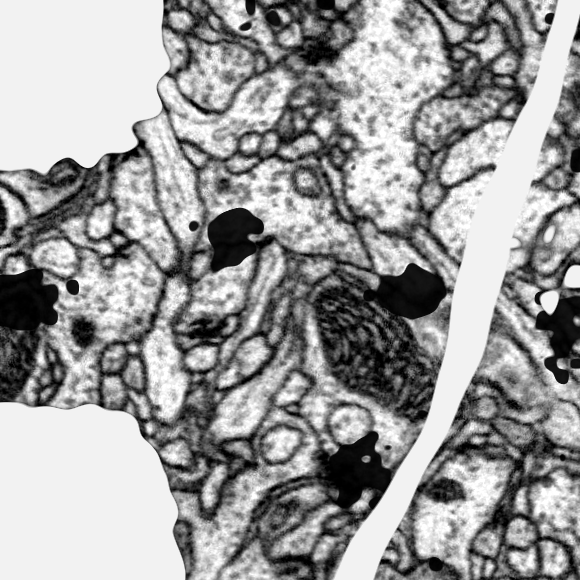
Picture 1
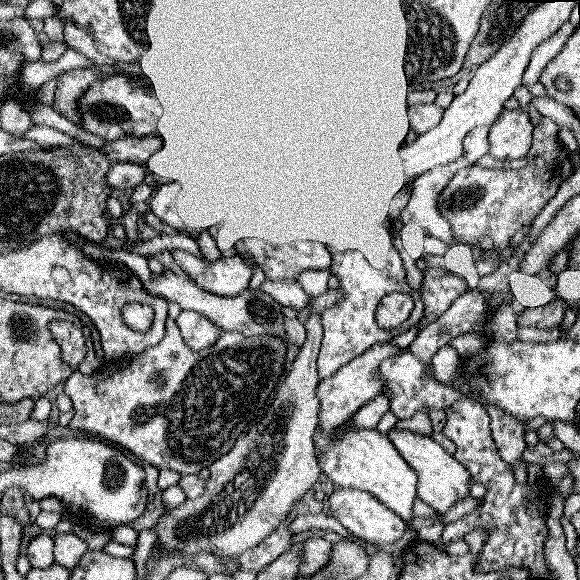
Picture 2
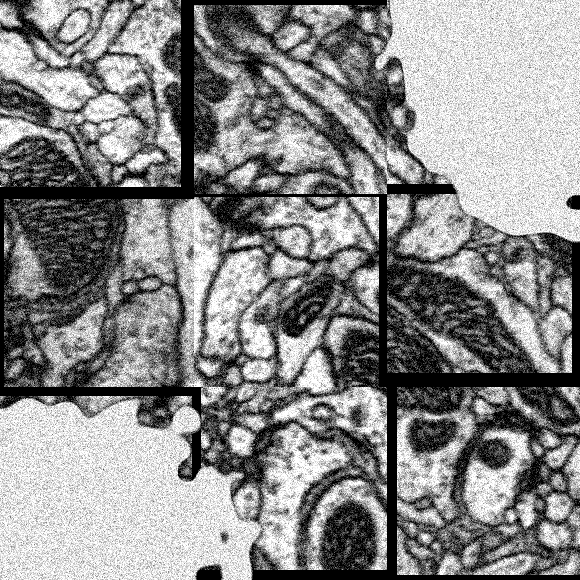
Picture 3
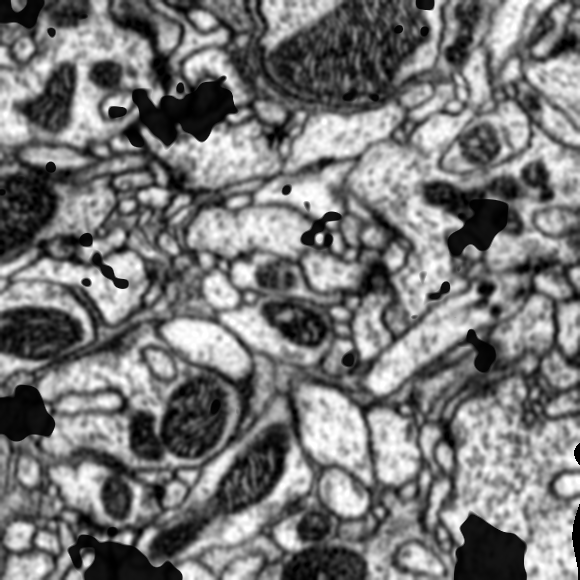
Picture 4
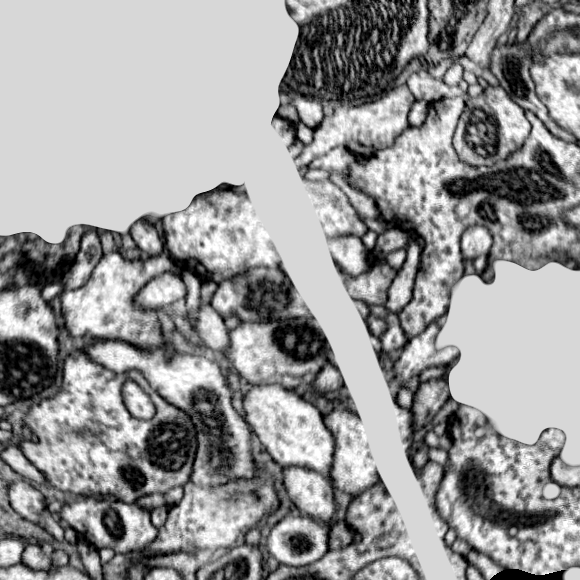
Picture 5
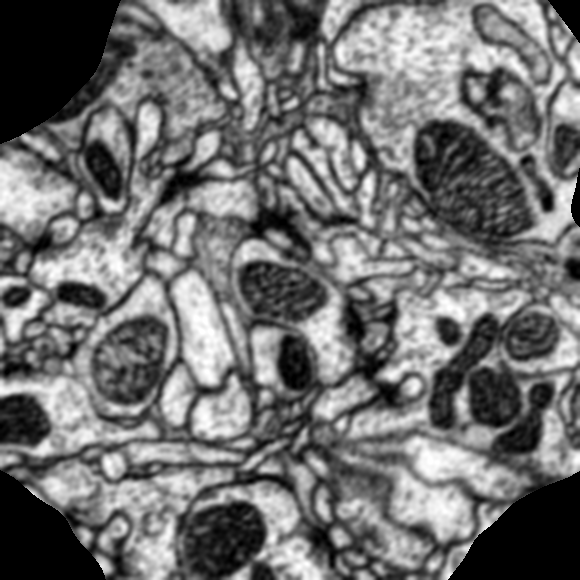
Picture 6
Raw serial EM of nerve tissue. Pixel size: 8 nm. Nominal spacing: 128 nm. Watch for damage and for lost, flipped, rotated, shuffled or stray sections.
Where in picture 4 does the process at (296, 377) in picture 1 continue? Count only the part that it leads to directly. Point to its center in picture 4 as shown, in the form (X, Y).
(199, 341)

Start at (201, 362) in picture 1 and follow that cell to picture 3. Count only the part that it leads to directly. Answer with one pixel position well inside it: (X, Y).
(253, 369)

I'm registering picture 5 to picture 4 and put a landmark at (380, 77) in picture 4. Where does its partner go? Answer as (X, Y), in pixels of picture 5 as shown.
(382, 66)

